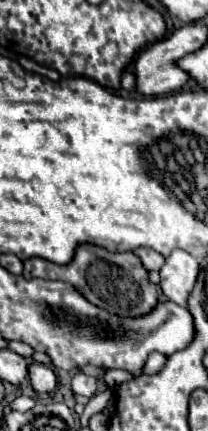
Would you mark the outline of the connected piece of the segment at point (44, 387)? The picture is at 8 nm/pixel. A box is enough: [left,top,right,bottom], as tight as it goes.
[28,363,56,393]

